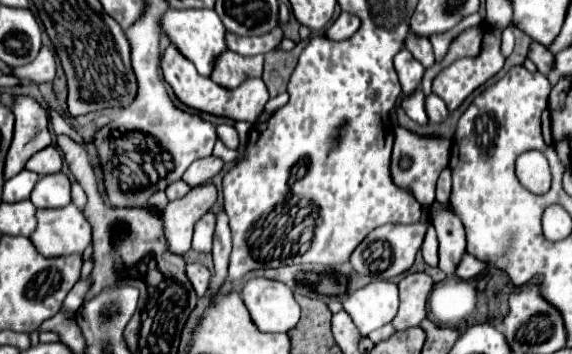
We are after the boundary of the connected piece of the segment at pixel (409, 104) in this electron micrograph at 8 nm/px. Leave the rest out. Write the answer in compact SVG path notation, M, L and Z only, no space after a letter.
M417 89L417 91L413 91L411 95L407 95L407 97L403 99L401 107L405 109L405 113L407 113L413 121L417 121L417 123L421 123L421 125L425 125L425 123L429 121L425 111L425 95L423 95L423 91Z

